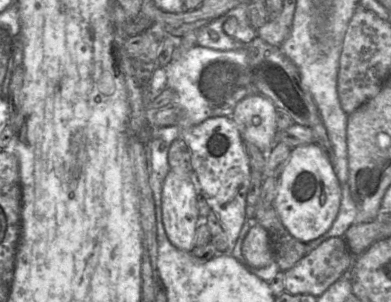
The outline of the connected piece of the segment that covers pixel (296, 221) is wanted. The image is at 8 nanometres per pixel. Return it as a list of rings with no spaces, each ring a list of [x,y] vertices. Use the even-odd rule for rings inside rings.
[[[315,143],[293,148],[274,200],[274,208],[289,233],[303,243],[316,240],[331,228],[340,203],[341,186],[328,156]]]

